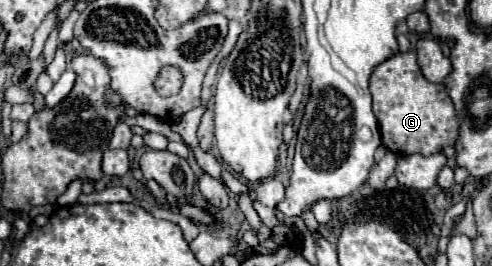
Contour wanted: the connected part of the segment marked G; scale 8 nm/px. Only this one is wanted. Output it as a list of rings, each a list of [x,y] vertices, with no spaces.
[[[397,52],[375,66],[369,80],[373,96],[373,112],[379,120],[383,144],[395,154],[435,154],[445,146],[453,146],[459,132],[459,122],[451,98],[443,84],[427,82],[417,66],[415,52]]]

